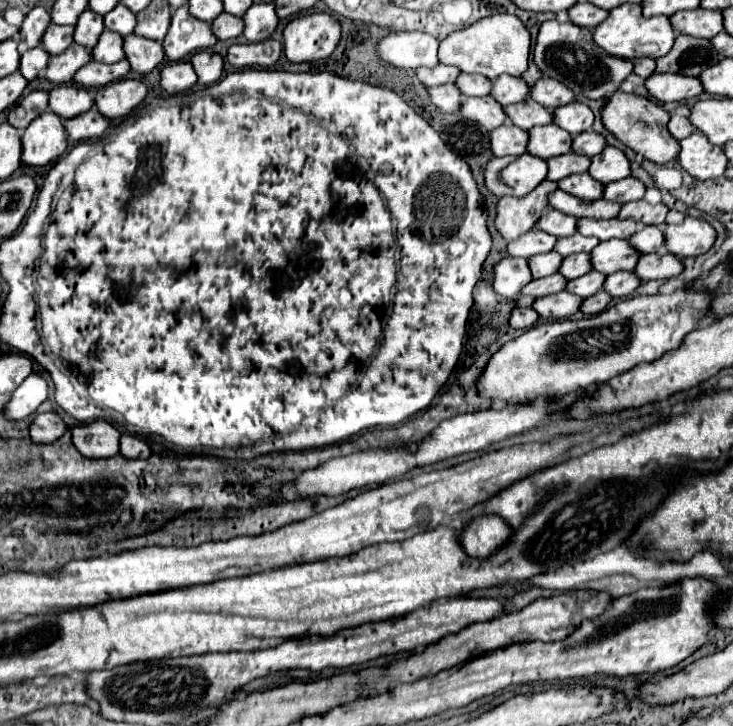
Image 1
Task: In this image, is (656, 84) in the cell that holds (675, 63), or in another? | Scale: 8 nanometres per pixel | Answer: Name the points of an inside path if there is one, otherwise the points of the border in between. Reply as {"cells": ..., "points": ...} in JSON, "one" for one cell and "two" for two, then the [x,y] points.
{"cells":"two","points":[[655,72],[659,74],[673,73],[676,75],[698,78]]}

